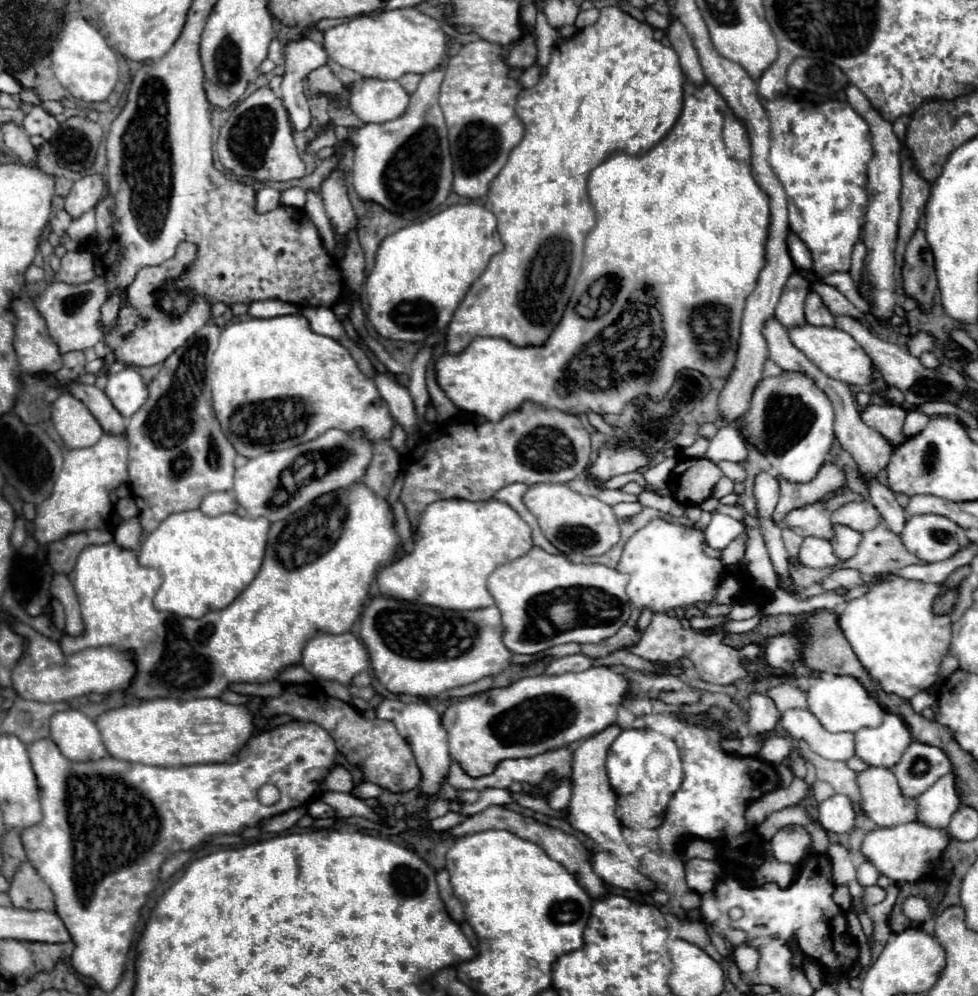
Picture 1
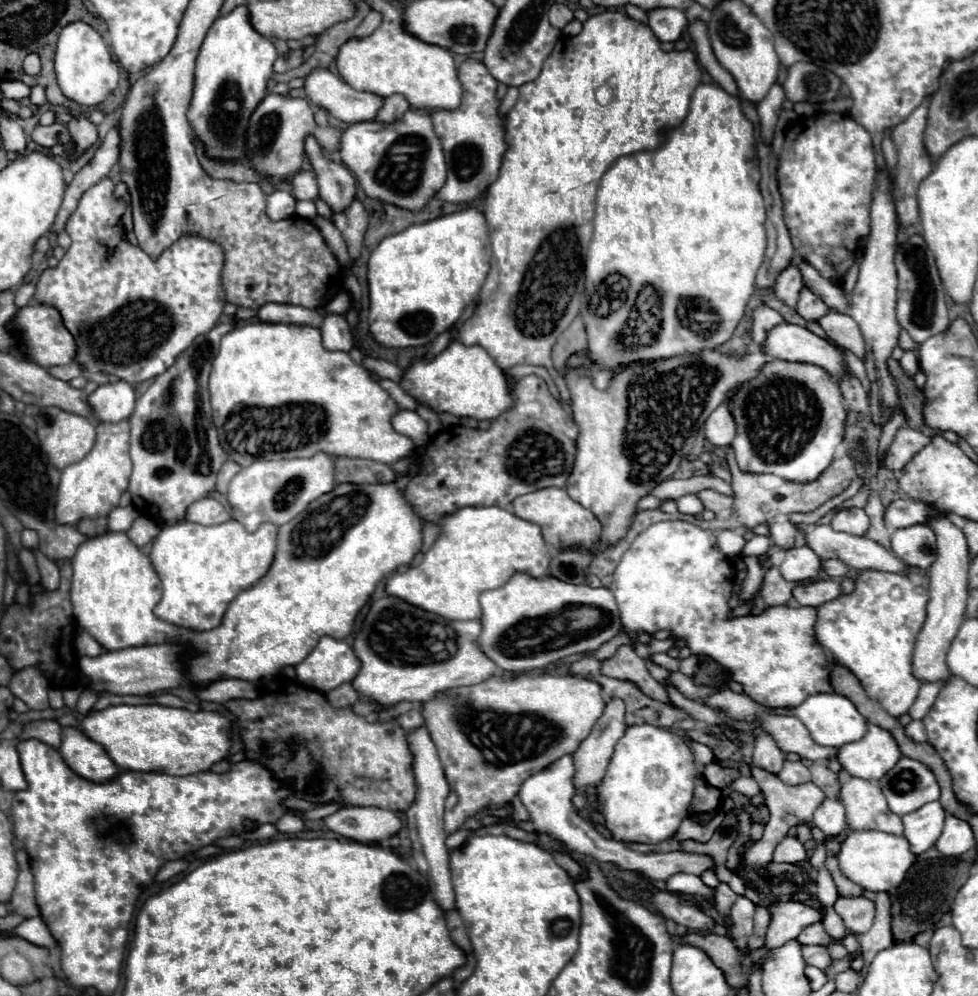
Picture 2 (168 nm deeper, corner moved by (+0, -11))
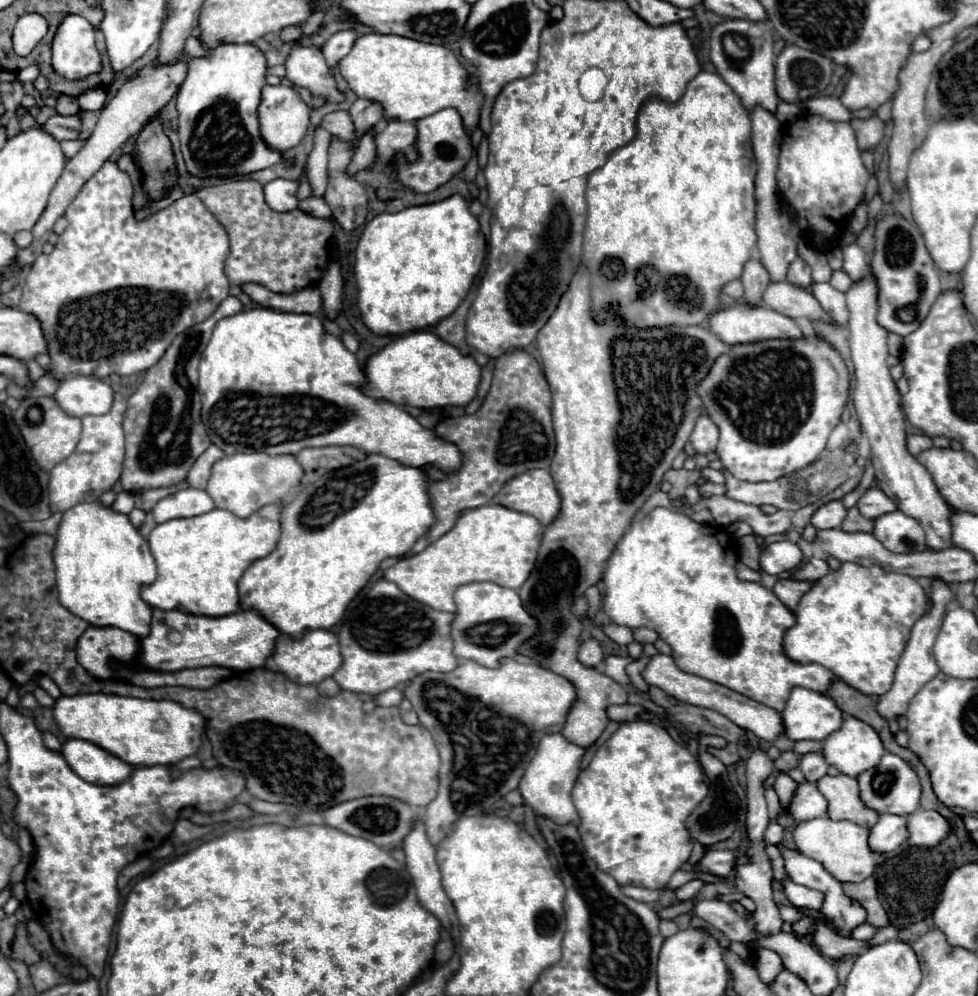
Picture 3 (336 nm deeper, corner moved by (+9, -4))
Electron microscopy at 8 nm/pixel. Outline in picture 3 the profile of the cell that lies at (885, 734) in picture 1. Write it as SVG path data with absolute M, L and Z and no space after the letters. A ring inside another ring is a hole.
M847 718L837 732L831 732L823 740L825 762L853 778L875 768L883 754L885 748L877 732L857 718Z

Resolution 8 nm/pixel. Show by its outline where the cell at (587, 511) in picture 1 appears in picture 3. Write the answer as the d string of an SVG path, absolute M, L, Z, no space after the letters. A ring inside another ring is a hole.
M539 468L533 472L523 472L521 476L513 476L513 480L507 480L501 492L493 498L493 504L531 514L543 526L547 526L559 514L561 498L555 490L551 474Z

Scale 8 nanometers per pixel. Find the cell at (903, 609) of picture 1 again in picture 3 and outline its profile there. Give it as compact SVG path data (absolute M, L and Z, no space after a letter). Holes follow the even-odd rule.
M843 562L837 570L829 570L821 580L813 582L811 590L799 600L793 610L797 618L795 626L791 626L783 636L783 652L793 662L815 662L829 668L837 678L863 694L881 696L891 688L893 674L911 636L911 628L925 614L927 604L929 598L915 578L885 572L879 566L865 568L853 562Z

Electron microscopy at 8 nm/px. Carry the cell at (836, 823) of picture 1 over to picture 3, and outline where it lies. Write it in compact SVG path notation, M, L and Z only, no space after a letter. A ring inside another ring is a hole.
M801 782L793 800L789 800L787 814L795 820L813 820L827 816L827 800L821 796L815 784Z

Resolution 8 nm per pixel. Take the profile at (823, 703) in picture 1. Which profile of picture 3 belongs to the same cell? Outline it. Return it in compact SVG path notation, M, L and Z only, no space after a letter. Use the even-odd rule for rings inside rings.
M793 688L781 720L789 740L825 740L843 724L835 702L807 688Z

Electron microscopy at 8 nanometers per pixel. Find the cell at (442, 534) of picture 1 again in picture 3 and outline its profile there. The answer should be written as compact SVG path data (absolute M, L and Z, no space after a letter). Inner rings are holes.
M485 504L463 512L457 524L437 542L429 544L421 554L402 558L401 562L387 568L385 578L429 608L455 612L453 592L463 584L487 580L503 588L521 588L533 570L541 536L543 528L537 518L513 512L499 504Z

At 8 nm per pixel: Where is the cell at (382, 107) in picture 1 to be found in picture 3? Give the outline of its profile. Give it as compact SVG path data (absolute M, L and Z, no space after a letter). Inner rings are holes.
M295 44L285 60L285 68L287 78L293 84L311 90L311 94L323 96L329 102L343 100L343 94L335 88L335 80L319 48L305 48Z

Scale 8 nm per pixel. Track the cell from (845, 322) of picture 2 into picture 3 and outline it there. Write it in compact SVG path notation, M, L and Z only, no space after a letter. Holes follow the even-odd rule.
M771 282L767 290L763 292L763 304L769 308L797 320L797 318L809 318L809 320L823 320L833 322L827 312L817 304L815 296L809 294L803 288L797 288L789 282Z

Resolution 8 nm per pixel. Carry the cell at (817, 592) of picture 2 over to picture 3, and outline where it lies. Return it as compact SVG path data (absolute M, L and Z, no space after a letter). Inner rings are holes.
M783 578L777 580L777 584L773 586L773 594L787 606L787 608L795 608L801 600L801 596L813 586L813 582L797 582L791 578Z

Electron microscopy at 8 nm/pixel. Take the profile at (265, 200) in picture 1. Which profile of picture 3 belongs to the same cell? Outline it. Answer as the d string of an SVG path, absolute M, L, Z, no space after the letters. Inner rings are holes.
M277 178L277 180L271 180L269 184L265 184L263 190L265 190L265 202L277 212L295 210L299 204L299 200L295 196L297 182L293 182L293 180Z

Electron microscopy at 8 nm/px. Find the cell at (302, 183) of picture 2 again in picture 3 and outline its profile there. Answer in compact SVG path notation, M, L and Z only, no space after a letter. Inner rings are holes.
M223 44L211 50L211 54L205 58L187 60L187 66L189 74L177 94L179 140L187 172L197 178L211 178L211 176L235 178L277 164L281 160L281 154L279 150L269 148L265 144L257 120L261 88L265 86L267 76L267 62L263 52L255 44Z

